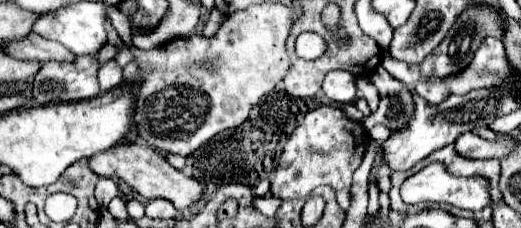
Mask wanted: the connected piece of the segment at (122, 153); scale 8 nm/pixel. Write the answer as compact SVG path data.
M137 142L115 146L115 150L105 150L105 152L97 154L97 156L93 156L89 160L89 166L91 166L91 170L97 176L123 180L135 192L139 192L143 198L149 198L149 200L153 200L153 198L165 198L177 210L183 210L183 208L199 202L201 196L203 196L203 188L205 188L203 182L199 182L195 178L189 178L183 172L175 170L165 158L161 158L159 154L155 154L149 146L141 146Z

